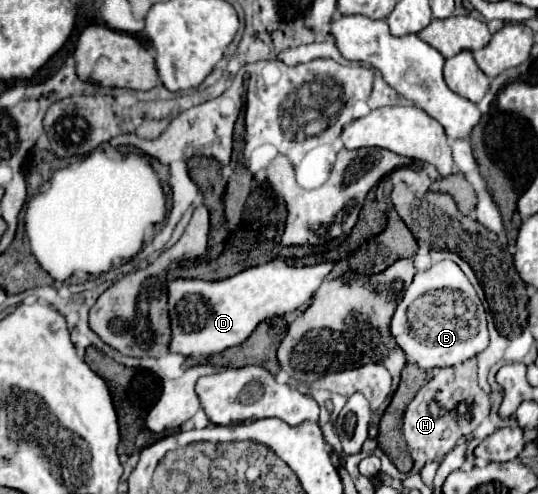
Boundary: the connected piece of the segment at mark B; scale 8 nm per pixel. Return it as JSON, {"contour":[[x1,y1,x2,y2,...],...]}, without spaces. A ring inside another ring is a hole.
{"contour":[[454,261,434,263,428,271,418,271,412,285,406,289,402,303,398,305,392,317,392,335,396,343,404,349,410,361,418,363,422,369,436,367,452,367,454,363,476,357,488,347,488,327,486,327,486,311,482,301,476,295,476,289,462,273,462,269]]}

